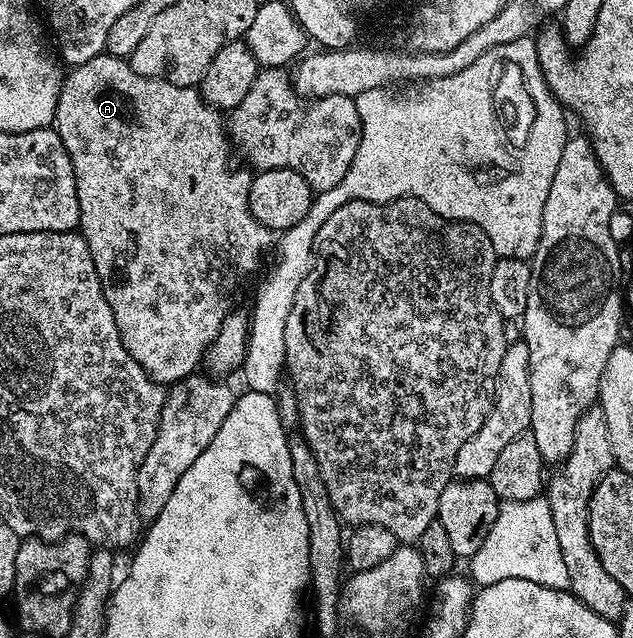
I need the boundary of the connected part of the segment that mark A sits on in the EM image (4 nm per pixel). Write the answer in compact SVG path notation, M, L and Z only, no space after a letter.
M106 52L97 55L93 60L85 60L85 64L74 67L64 77L53 128L61 136L61 144L65 144L65 152L69 152L69 160L73 164L79 205L77 230L82 234L85 244L89 244L89 252L93 256L97 276L103 285L103 295L113 312L117 332L129 356L133 356L133 360L141 364L141 368L153 381L160 384L180 382L182 378L187 378L200 369L207 349L213 344L217 332L221 332L221 324L225 324L225 320L233 312L234 306L231 305L235 302L239 285L258 268L259 257L270 246L272 249L272 231L267 230L265 224L261 224L249 208L252 171L247 168L231 170L233 143L225 125L224 115L208 104L196 87L178 86L160 78L137 76L128 59L118 58Z

